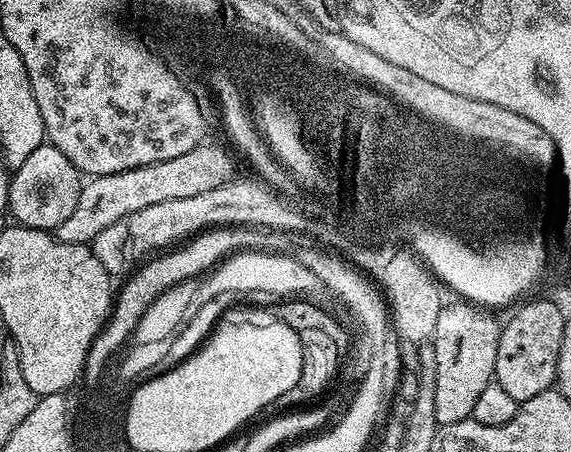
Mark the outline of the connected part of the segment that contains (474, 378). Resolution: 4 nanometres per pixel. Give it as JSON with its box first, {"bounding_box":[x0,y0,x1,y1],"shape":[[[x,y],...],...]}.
{"bounding_box":[432,301,499,425],"shape":[[[467,301],[447,302],[436,320],[432,342],[436,349],[436,421],[440,425],[452,425],[456,421],[471,418],[476,400],[494,379],[496,349],[498,348],[499,320],[494,320],[489,310]]]}

